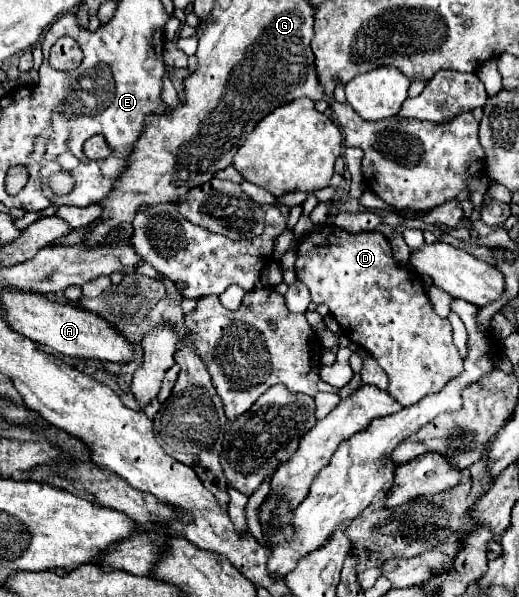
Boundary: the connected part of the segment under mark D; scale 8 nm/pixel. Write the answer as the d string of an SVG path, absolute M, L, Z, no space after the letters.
M321 226L299 238L297 280L301 280L315 304L327 304L343 334L365 348L389 376L389 394L401 406L411 406L431 392L439 392L451 376L463 370L463 358L453 344L447 318L435 314L421 276L393 258L389 240L377 232L347 232Z

